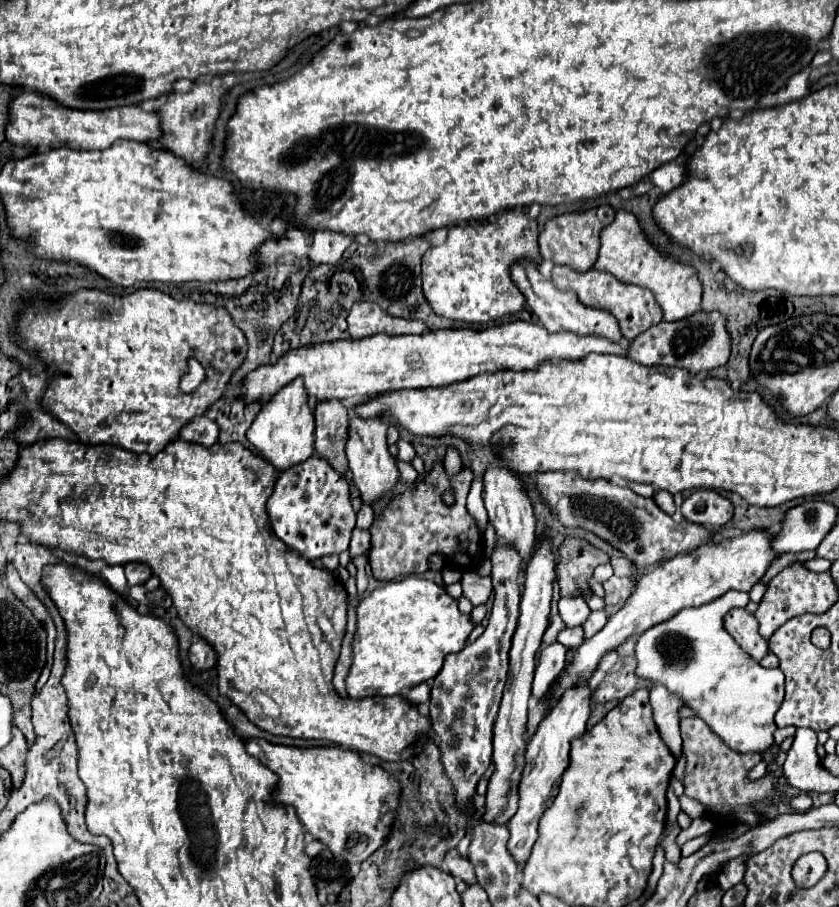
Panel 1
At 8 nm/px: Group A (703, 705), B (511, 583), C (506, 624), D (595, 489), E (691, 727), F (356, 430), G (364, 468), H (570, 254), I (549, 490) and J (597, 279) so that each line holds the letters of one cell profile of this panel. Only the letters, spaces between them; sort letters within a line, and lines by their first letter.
A
B C
D I
E
F G
H
J

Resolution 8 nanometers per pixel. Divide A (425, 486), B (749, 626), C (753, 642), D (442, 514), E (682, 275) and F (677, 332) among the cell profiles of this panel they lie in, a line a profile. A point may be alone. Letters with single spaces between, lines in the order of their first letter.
A D
B C
E
F

